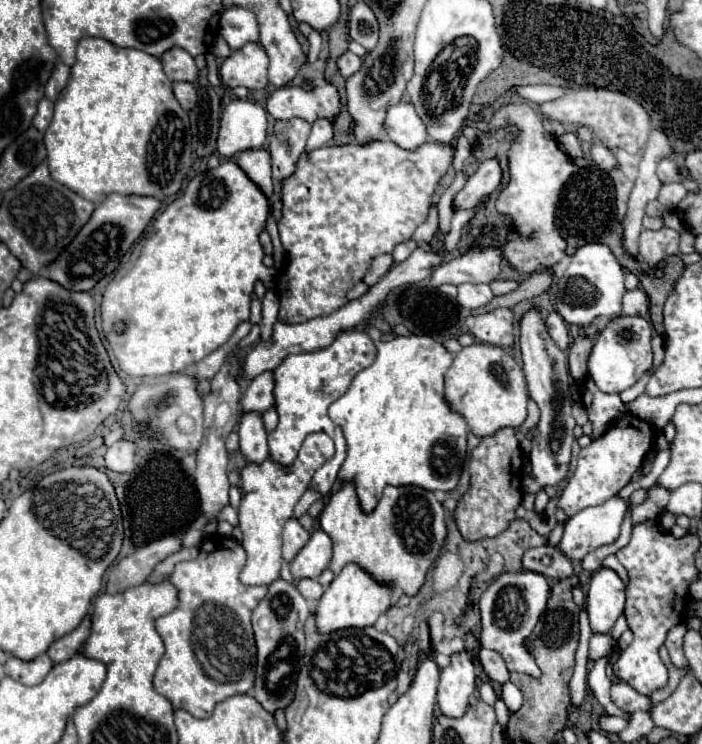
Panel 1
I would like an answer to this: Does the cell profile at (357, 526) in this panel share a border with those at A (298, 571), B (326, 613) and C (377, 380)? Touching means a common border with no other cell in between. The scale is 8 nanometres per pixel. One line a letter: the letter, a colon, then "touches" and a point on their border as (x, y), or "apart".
A: touches (331, 542)
B: touches (366, 572)
C: touches (382, 493)

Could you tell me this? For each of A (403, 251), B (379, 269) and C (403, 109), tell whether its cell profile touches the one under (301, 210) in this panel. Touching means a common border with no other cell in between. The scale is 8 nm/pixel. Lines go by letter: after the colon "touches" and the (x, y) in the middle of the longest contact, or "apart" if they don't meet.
A: touches (399, 243)
B: touches (371, 261)
C: touches (404, 148)

